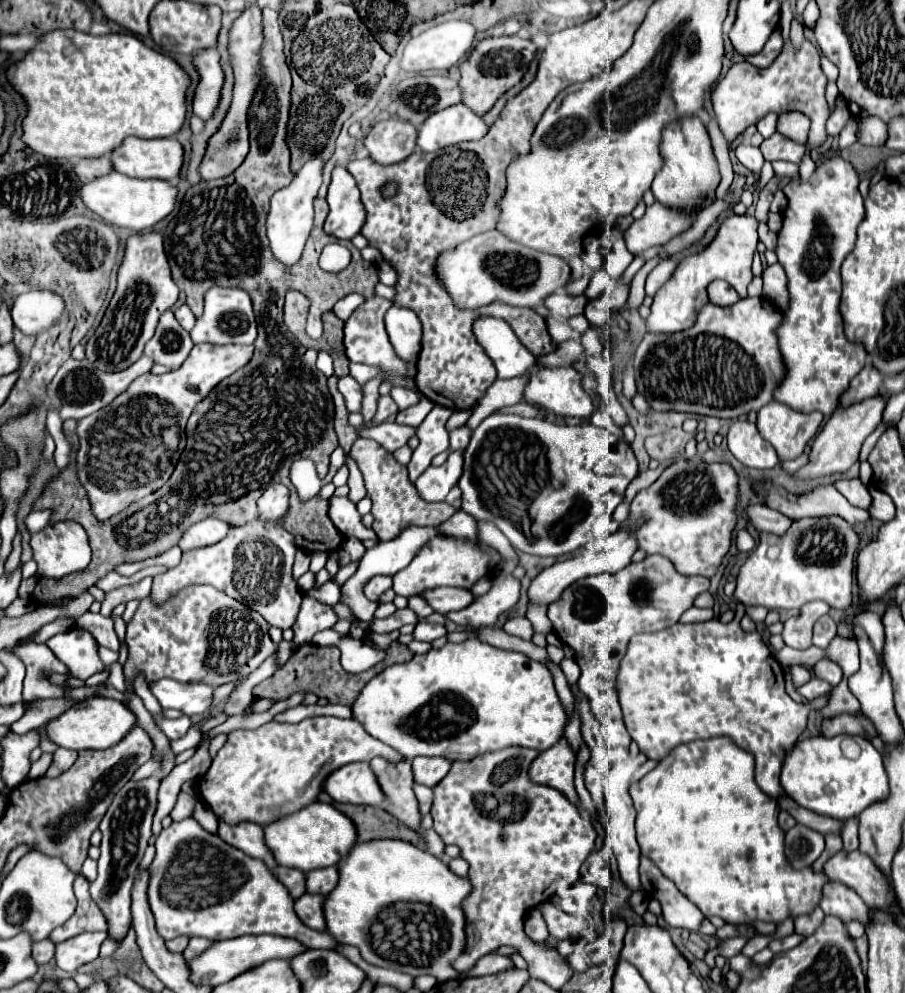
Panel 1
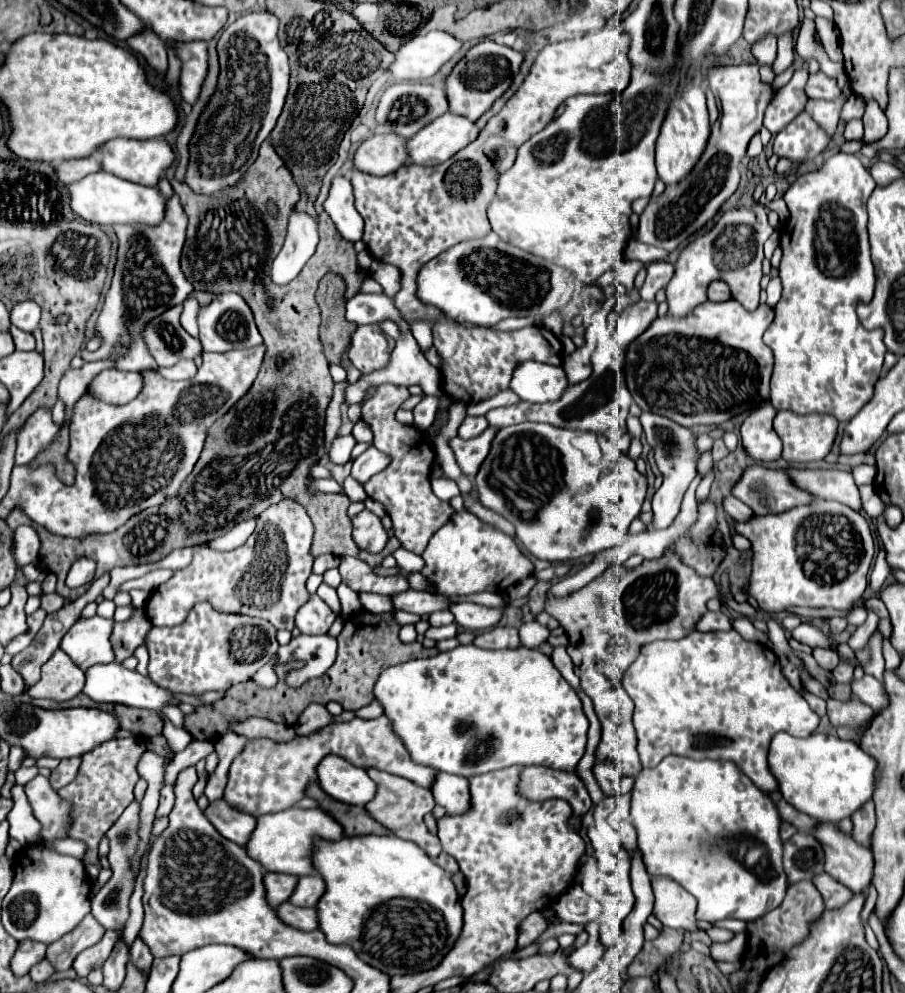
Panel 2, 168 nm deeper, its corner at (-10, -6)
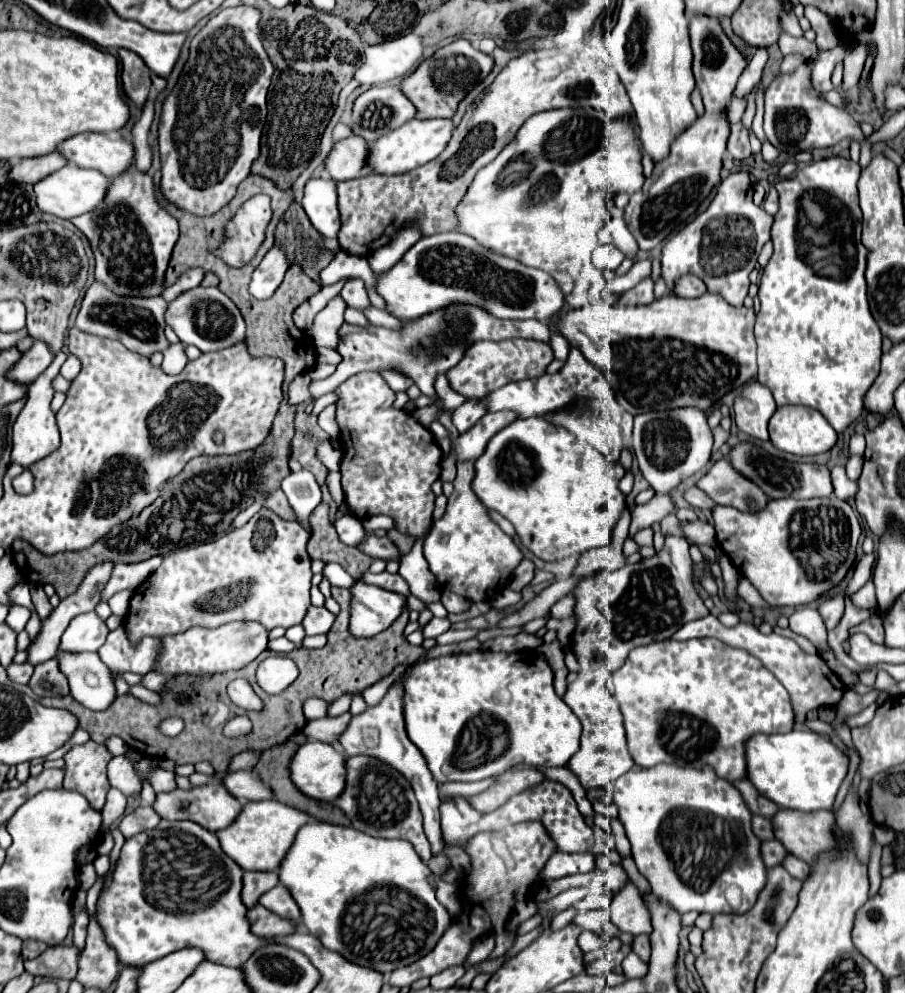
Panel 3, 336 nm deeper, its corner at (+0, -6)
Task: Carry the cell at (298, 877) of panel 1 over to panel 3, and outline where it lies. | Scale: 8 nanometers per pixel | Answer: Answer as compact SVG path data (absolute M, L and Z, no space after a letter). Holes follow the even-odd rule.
M270 871L270 873L244 873L244 889L242 889L242 901L244 905L250 909L258 903L258 899L270 891L272 887L276 887L280 883L278 879L278 871Z

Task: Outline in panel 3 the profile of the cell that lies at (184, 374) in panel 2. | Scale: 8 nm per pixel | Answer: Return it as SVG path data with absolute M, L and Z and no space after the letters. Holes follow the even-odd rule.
M178 343L178 345L172 345L172 349L164 351L164 361L162 361L162 367L166 373L170 375L176 375L180 371L184 371L188 359L184 355L184 343Z

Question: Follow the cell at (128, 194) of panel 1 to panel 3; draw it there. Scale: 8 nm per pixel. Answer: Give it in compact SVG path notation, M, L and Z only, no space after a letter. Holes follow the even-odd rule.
M70 165L70 167L62 167L54 175L48 175L40 183L36 183L34 193L36 193L38 207L44 213L50 213L60 219L74 219L78 215L94 211L106 199L108 187L110 187L110 179L106 175L102 175L100 171Z

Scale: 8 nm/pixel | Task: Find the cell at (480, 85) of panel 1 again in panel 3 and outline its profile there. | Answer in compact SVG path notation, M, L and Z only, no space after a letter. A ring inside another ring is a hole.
M458 39L442 49L438 49L430 59L426 59L416 73L408 75L400 89L412 99L416 105L418 119L434 119L434 117L444 117L452 119L454 113L458 111L458 103L476 87L484 77L490 75L494 67L494 57L482 53L480 49L472 47L470 41Z

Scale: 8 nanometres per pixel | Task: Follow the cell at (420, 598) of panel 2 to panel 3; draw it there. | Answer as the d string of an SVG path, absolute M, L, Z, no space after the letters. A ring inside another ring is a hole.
M356 583L352 587L350 633L354 637L372 637L384 631L406 607L406 597L374 585Z

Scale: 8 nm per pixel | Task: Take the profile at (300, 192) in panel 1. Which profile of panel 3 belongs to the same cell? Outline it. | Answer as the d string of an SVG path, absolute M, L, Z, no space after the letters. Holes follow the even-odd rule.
M278 245L278 247L270 249L266 253L266 257L262 259L262 263L256 267L256 271L252 273L250 293L256 299L272 297L274 291L280 287L288 269L290 269L290 261L288 261L284 247Z

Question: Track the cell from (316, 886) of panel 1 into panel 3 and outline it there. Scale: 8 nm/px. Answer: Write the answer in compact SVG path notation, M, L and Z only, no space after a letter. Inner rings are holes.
M276 885L276 889L264 893L260 897L260 903L274 911L276 915L280 917L288 917L288 919L294 919L294 921L300 921L300 909L296 905L296 901L292 899L290 891L284 887L284 885Z

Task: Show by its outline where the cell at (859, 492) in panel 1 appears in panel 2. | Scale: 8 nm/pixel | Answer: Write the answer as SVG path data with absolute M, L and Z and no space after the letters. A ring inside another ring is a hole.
M786 469L788 477L794 481L798 489L808 491L814 497L820 499L834 499L840 501L856 511L862 509L858 487L852 479L850 471L840 469Z

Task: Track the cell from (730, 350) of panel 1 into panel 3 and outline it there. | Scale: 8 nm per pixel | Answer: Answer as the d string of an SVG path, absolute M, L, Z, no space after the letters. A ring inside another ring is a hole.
M704 293L702 297L696 299L684 299L678 295L664 295L662 299L652 301L648 307L618 307L618 305L610 305L606 301L598 301L592 303L588 307L582 309L572 309L564 315L564 319L558 325L558 331L572 343L576 345L582 355L590 361L590 363L598 363L598 367L604 371L608 383L612 385L618 403L630 413L630 415L638 415L638 413L646 413L648 409L652 411L666 411L666 409L680 409L680 407L696 407L700 411L708 411L712 409L718 401L722 401L722 397L726 393L730 393L732 389L744 387L746 383L750 383L752 379L756 379L758 375L758 365L756 365L756 341L754 341L754 319L756 313L754 309L746 309L746 307L732 307L728 305L720 295L712 295L712 293Z

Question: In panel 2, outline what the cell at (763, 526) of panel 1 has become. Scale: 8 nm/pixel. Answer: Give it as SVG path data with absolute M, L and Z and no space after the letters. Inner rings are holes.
M728 495L728 497L722 499L722 507L724 507L724 511L726 511L732 519L736 519L736 521L748 521L748 519L752 517L750 507L744 505L742 501L738 501L738 499L732 497L732 495Z

